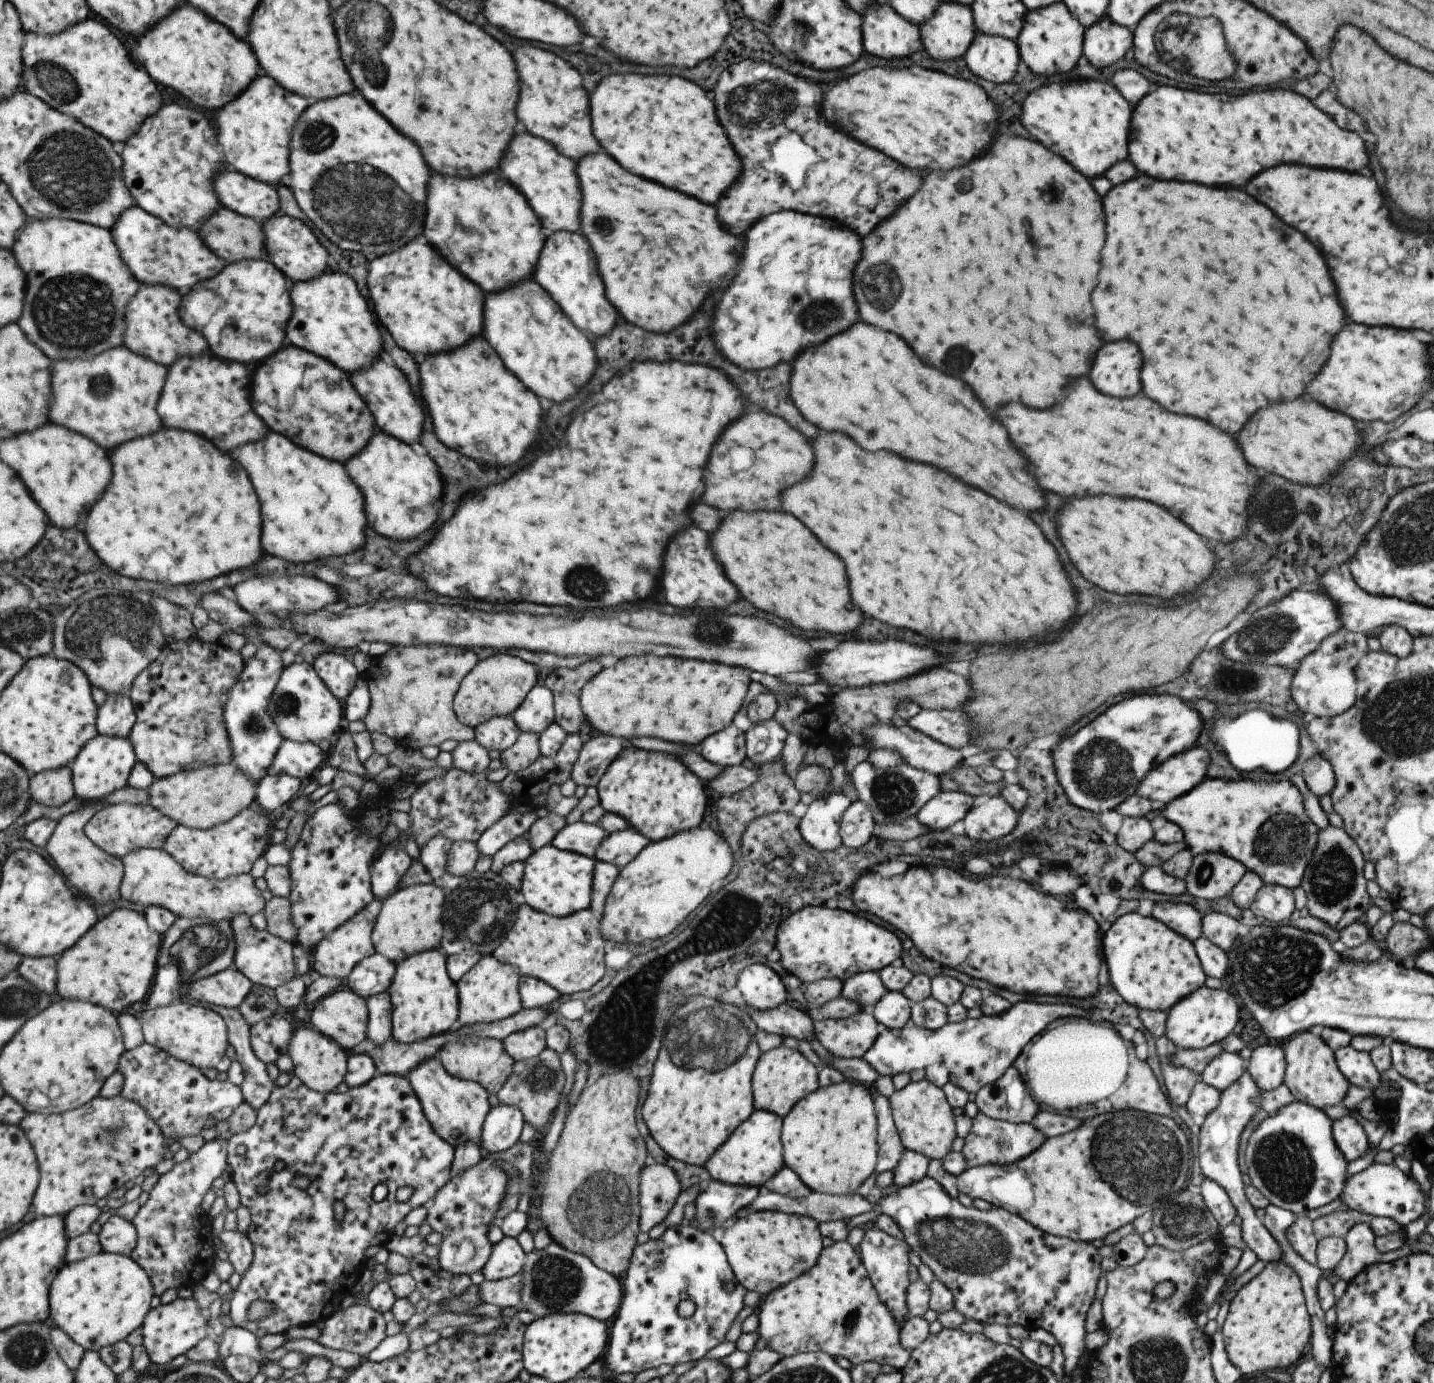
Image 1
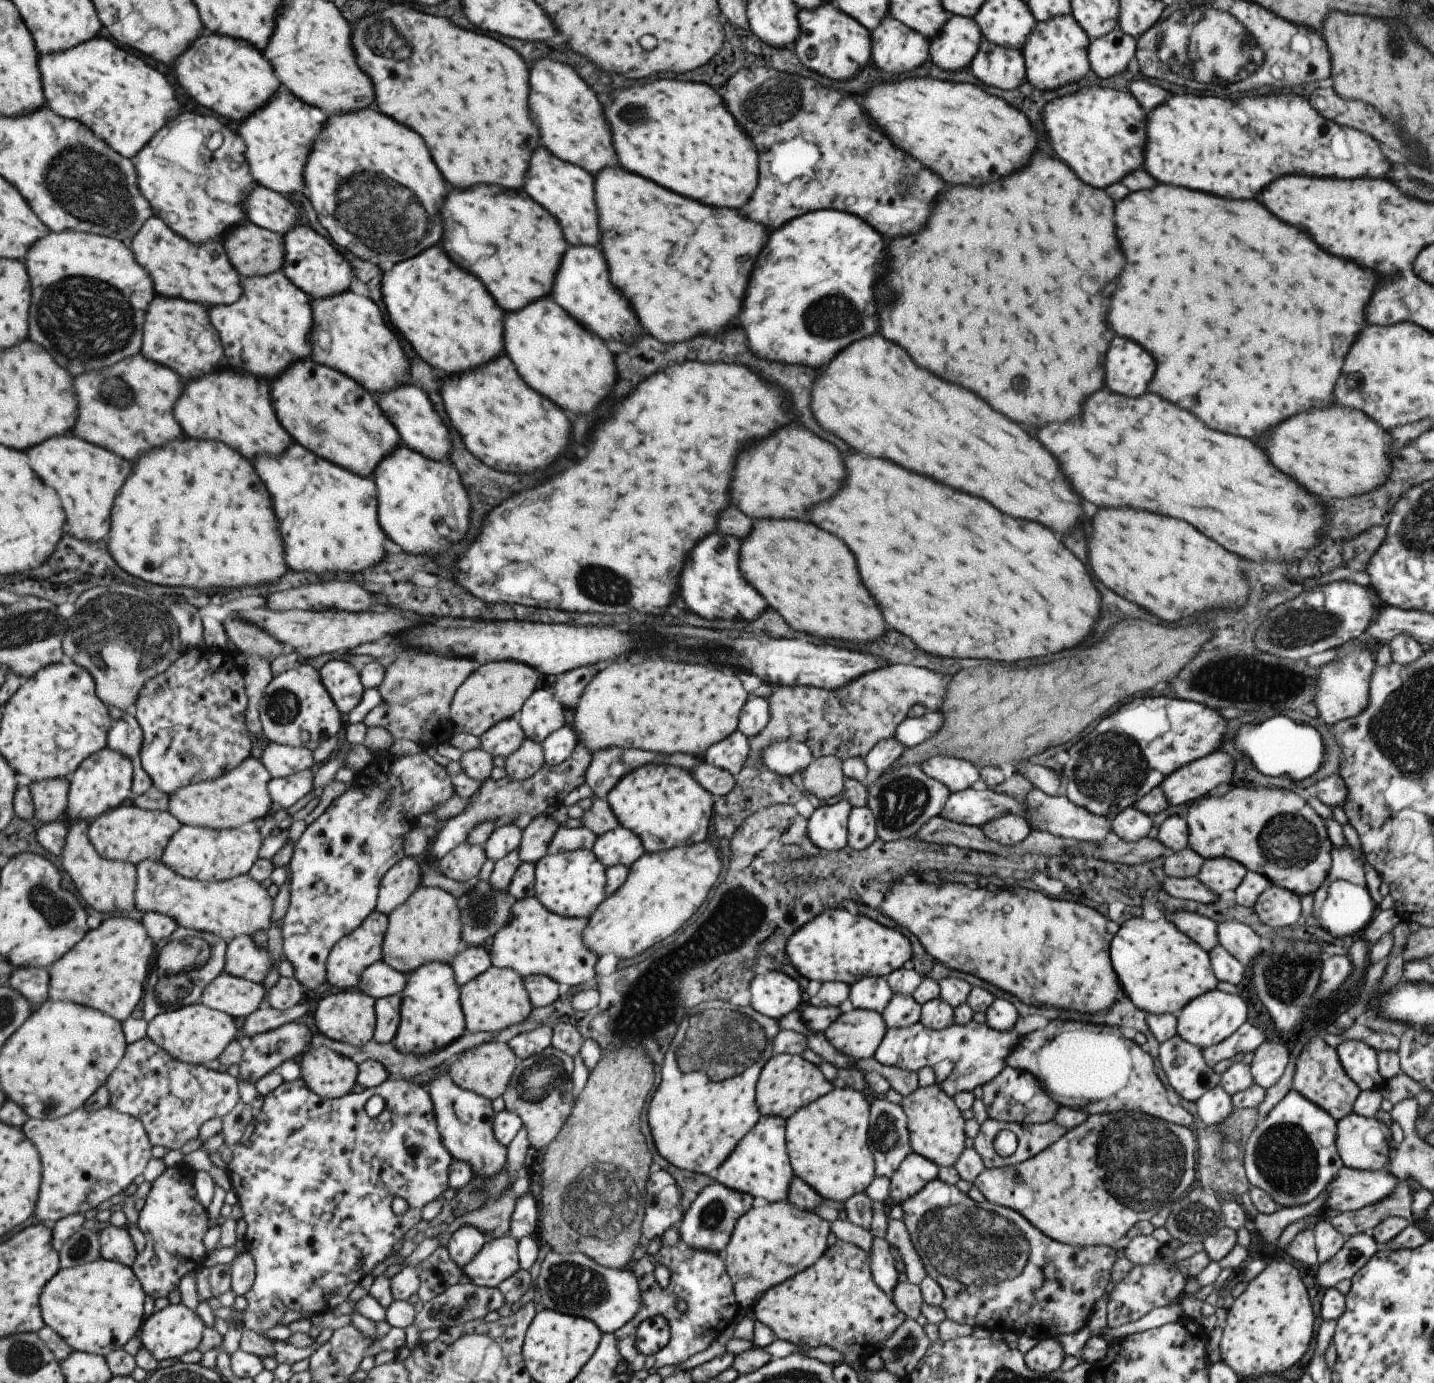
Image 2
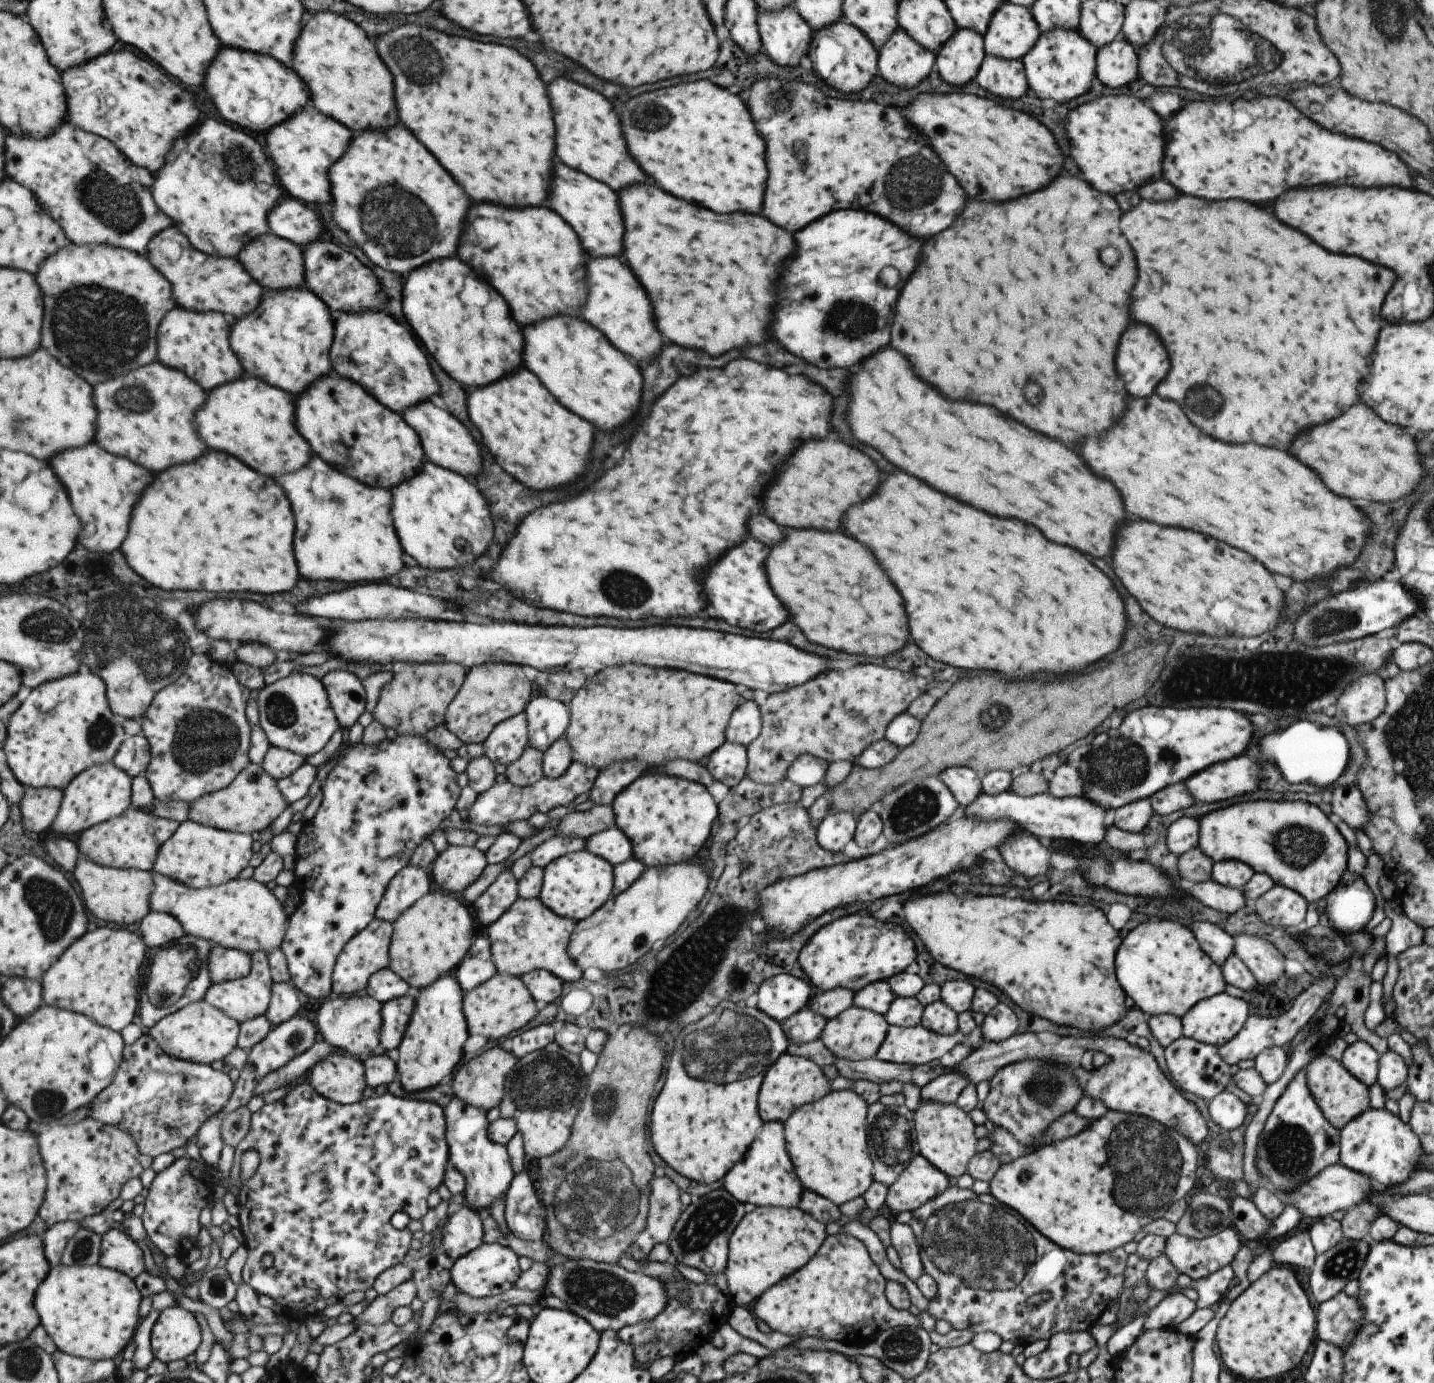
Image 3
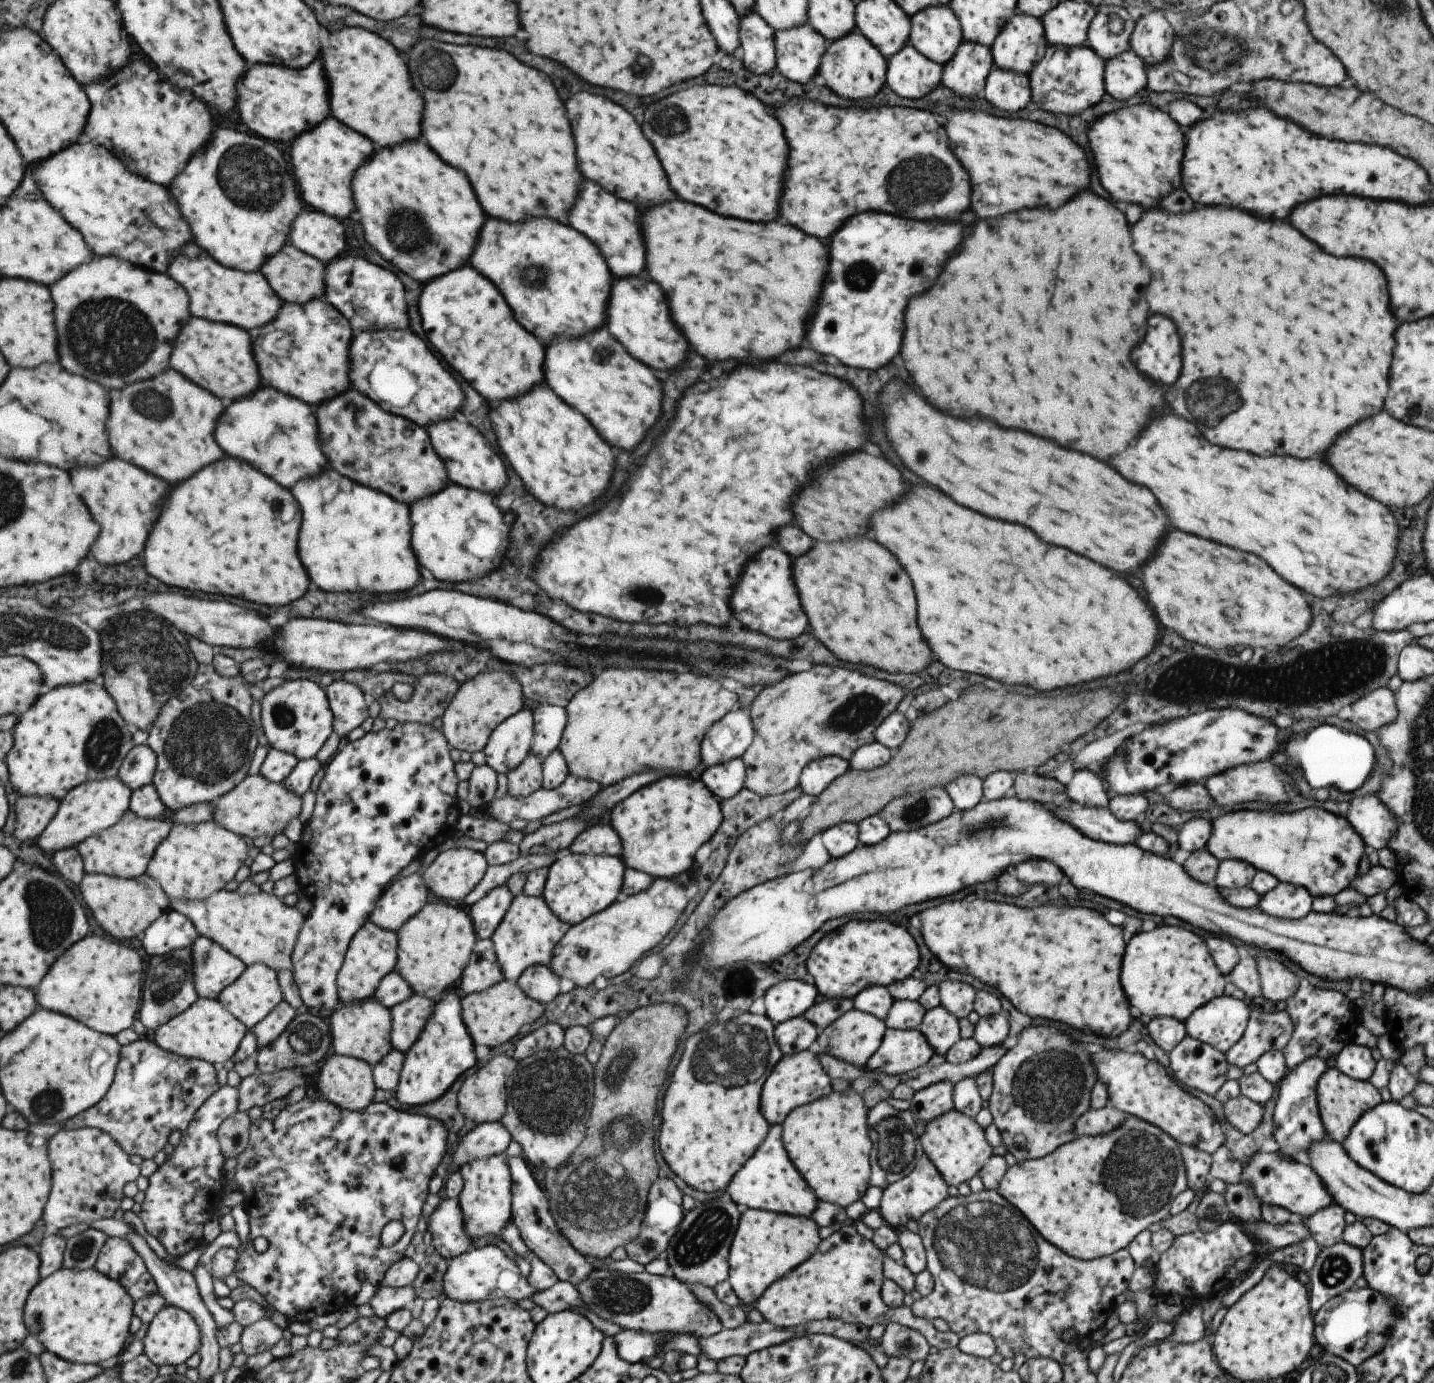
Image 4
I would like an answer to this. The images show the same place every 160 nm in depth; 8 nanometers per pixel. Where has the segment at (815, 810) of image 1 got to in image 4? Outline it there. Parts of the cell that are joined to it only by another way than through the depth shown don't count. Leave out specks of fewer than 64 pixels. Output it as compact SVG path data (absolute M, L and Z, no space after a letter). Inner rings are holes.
M839 823L825 829L821 842L831 859L845 856L857 846L858 826L856 823Z

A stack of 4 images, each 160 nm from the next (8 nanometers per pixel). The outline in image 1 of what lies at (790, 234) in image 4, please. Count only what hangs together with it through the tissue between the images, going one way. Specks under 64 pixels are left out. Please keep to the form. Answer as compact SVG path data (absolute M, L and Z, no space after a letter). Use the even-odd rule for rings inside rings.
M603 152L581 158L577 162L577 176L581 182L581 234L587 238L597 260L607 300L627 322L649 332L667 334L683 324L711 290L722 290L729 285L737 272L733 266L739 261L741 239L721 228L713 206L627 174Z

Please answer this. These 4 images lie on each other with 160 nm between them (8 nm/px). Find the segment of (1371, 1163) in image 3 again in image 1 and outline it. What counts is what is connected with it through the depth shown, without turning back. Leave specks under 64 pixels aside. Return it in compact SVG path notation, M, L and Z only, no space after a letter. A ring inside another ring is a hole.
M1345 1115L1331 1123L1335 1146L1347 1162L1362 1157L1370 1148L1365 1132L1351 1115Z

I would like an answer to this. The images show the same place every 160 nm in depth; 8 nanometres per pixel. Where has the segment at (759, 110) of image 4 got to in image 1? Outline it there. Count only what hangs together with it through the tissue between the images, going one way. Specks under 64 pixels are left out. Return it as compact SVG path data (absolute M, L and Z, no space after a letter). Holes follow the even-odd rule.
M607 76L589 94L589 114L591 130L599 146L627 172L641 178L659 182L683 194L689 194L705 204L715 204L725 191L725 186L733 184L740 172L739 159L715 118L713 103L707 100L705 92L689 80L679 76Z

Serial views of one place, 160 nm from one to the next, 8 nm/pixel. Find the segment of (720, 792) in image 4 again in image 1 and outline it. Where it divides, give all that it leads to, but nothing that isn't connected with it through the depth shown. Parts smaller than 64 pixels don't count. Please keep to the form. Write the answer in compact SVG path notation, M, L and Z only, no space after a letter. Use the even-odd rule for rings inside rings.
M731 724L708 736L696 749L711 764L723 768L741 765L746 757L744 732Z

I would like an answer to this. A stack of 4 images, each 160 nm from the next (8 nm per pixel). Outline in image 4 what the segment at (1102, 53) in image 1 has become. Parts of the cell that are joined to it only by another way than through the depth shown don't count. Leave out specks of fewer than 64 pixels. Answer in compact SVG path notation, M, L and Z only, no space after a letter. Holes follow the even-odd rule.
M1129 48L1115 58L1104 61L1104 90L1114 99L1131 98L1146 88L1147 66Z

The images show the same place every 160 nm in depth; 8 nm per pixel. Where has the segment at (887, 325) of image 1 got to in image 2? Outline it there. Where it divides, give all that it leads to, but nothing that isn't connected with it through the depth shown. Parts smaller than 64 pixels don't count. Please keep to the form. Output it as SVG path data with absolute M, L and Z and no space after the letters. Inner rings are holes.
M1033 154L1031 162L1021 172L1013 174L1013 178L1001 178L999 182L985 184L981 188L953 186L945 196L937 198L937 206L933 206L933 218L929 218L927 230L907 238L897 238L889 244L889 254L893 256L893 262L889 264L887 276L881 280L879 286L875 286L877 314L881 318L881 326L879 326L881 336L905 348L905 352L909 352L909 356L919 368L939 376L945 382L971 390L981 400L985 400L993 410L1005 414L1017 424L1041 428L1051 422L1079 422L1083 400L1103 386L1103 358L1111 338L1115 336L1115 332L1107 328L1103 316L1105 316L1107 298L1117 288L1115 276L1121 272L1125 258L1119 250L1111 216L1113 216L1113 200L1103 190L1085 186L1063 162L1039 154Z

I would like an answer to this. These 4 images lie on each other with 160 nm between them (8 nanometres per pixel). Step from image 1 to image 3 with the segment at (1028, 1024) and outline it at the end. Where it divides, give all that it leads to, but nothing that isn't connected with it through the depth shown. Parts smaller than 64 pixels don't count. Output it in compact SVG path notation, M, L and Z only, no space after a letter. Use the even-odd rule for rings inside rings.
M889 1025L883 1043L879 1046L874 1058L877 1058L879 1061L901 1065L925 1065L928 1059L931 1057L939 1058L941 1055L949 1052L951 1048L955 1047L955 1044L965 1044L965 1046L971 1048L971 1052L979 1048L983 1044L979 1027L976 1026L969 1034L961 1034L961 1032L956 1031L953 1034L941 1035L926 1030L920 1025L913 1027ZM952 1070L947 1074L941 1074L937 1078L933 1078L931 1082L927 1082L925 1087L920 1089L920 1100L952 1104L967 1084L969 1084L967 1078L963 1078L959 1072Z

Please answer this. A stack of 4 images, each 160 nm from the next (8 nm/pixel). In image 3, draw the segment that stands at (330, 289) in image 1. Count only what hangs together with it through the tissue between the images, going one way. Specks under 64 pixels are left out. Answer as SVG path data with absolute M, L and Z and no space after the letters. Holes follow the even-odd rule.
M382 311L337 312L335 318L336 342L330 354L335 373L359 383L368 394L397 413L426 401L437 401L439 380L431 374L427 354L421 350L417 338L405 326Z

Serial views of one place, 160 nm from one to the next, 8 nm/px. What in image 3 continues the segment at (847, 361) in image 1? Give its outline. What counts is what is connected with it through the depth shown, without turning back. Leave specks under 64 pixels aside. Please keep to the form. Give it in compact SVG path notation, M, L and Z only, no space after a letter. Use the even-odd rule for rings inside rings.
M883 348L879 350L877 354L869 356L863 364L861 364L861 370L857 374L851 376L849 380L849 390L853 390L853 402L849 402L849 412L847 412L847 422L851 426L851 432L853 436L859 440L859 442L865 442L867 446L875 448L877 452L881 452L889 462L895 464L897 468L901 468L904 472L923 480L925 484L933 486L936 490L957 498L960 502L965 504L971 504L974 508L979 508L988 514L994 516L1001 516L1002 518L1019 518L1019 520L1025 521L1028 524L1033 524L1037 527L1047 538L1056 544L1065 544L1065 546L1071 546L1083 552L1083 554L1089 554L1093 558L1103 558L1103 556L1109 556L1111 554L1111 548L1113 548L1113 536L1115 536L1115 530L1123 524L1125 520L1125 508L1121 504L1121 496L1117 492L1117 488L1105 480L1105 478L1097 478L1095 474L1091 474L1091 470L1085 466L1083 468L1083 462L1079 458L1079 454L1075 454L1073 450L1065 448L1061 442L1055 442L1055 440L1049 440L1037 432L1031 432L1027 430L1025 426L1013 422L1011 418L1005 418L1003 414L997 414L997 410L993 410L991 406L981 406L981 404L969 404L969 402L951 402L951 400L945 400L939 392L935 392L929 384L923 384L919 378L915 378L915 374L911 372L907 360L895 352L893 348Z

